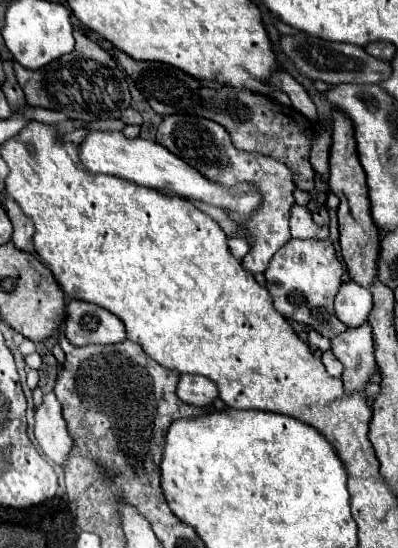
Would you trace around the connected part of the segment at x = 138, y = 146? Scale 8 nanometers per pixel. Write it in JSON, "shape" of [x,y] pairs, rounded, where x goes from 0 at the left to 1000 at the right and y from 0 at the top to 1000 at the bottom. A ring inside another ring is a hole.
{"shape":[[[231,237],[201,259],[196,277],[201,277],[201,296],[236,318],[281,318],[281,321],[327,328],[327,332],[367,339],[367,343],[422,343],[452,358],[513,365],[548,380],[573,380],[573,383],[588,383],[613,394],[633,391],[658,365],[648,347],[633,339],[563,343],[538,332],[523,332],[508,318],[497,318],[497,310],[472,303],[462,292],[442,288],[432,277],[422,277],[397,259],[362,255],[362,252],[317,252],[307,241]]]}

